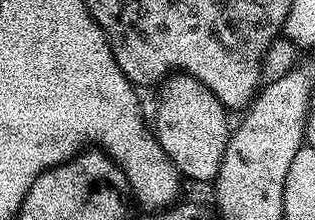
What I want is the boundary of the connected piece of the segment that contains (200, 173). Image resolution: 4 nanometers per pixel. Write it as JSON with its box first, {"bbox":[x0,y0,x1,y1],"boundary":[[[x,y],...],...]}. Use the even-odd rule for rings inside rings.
{"bbox":[152,74,232,182],"boundary":[[[171,74],[161,85],[162,93],[158,96],[158,113],[152,116],[152,131],[158,137],[158,145],[168,154],[183,177],[190,180],[208,180],[214,182],[222,161],[225,148],[229,144],[232,122],[228,117],[228,110],[200,82],[191,76]]]}

